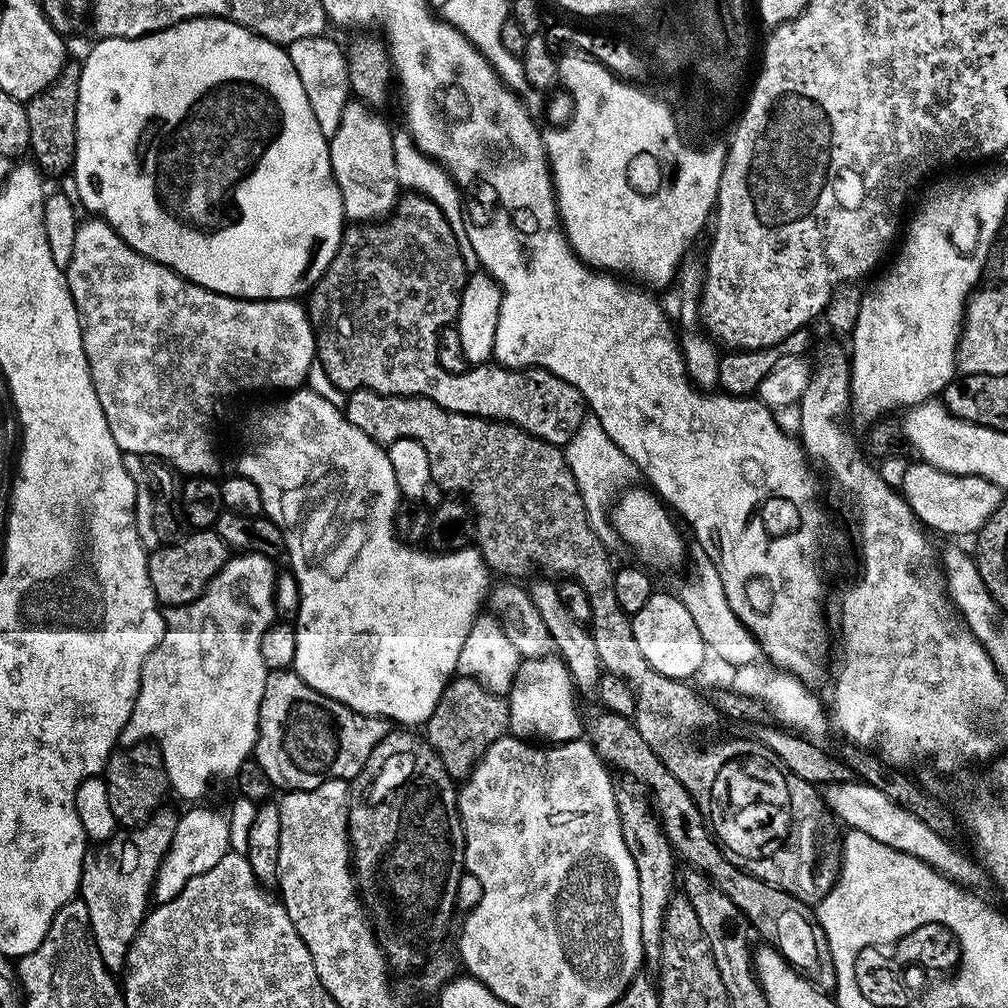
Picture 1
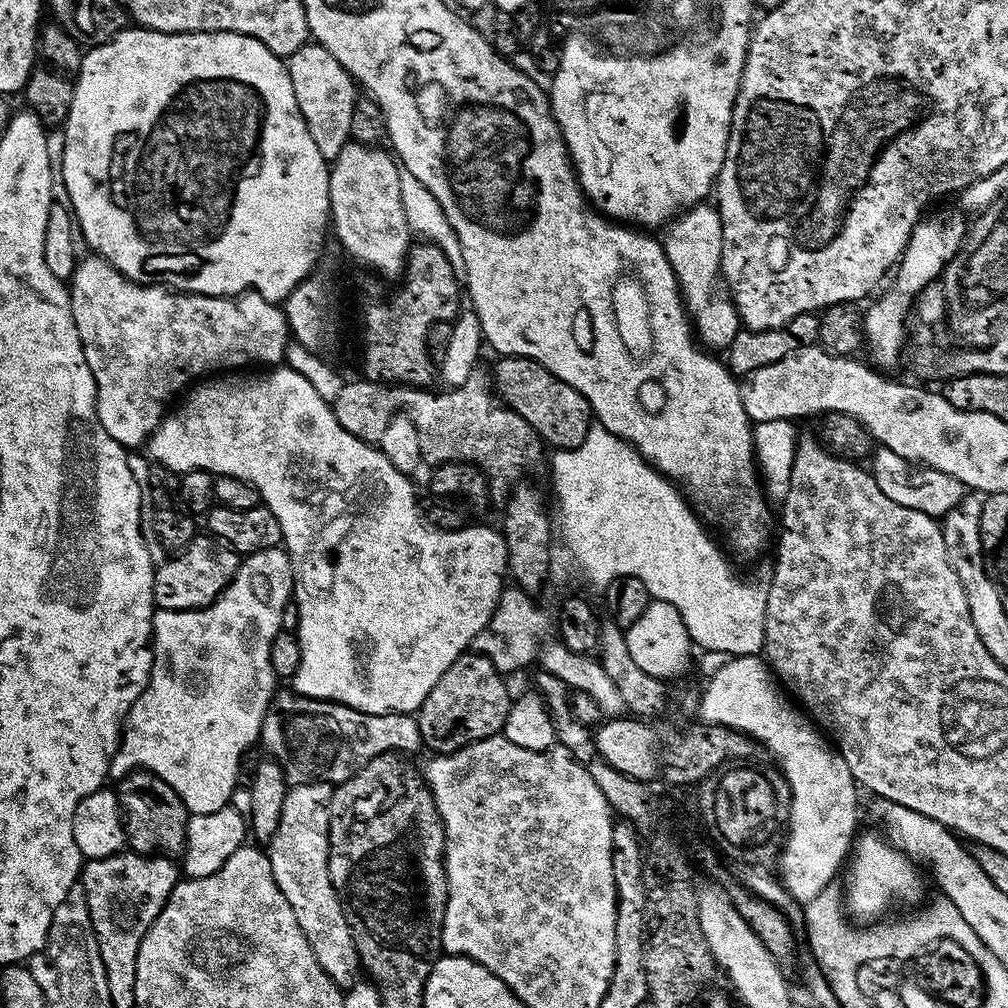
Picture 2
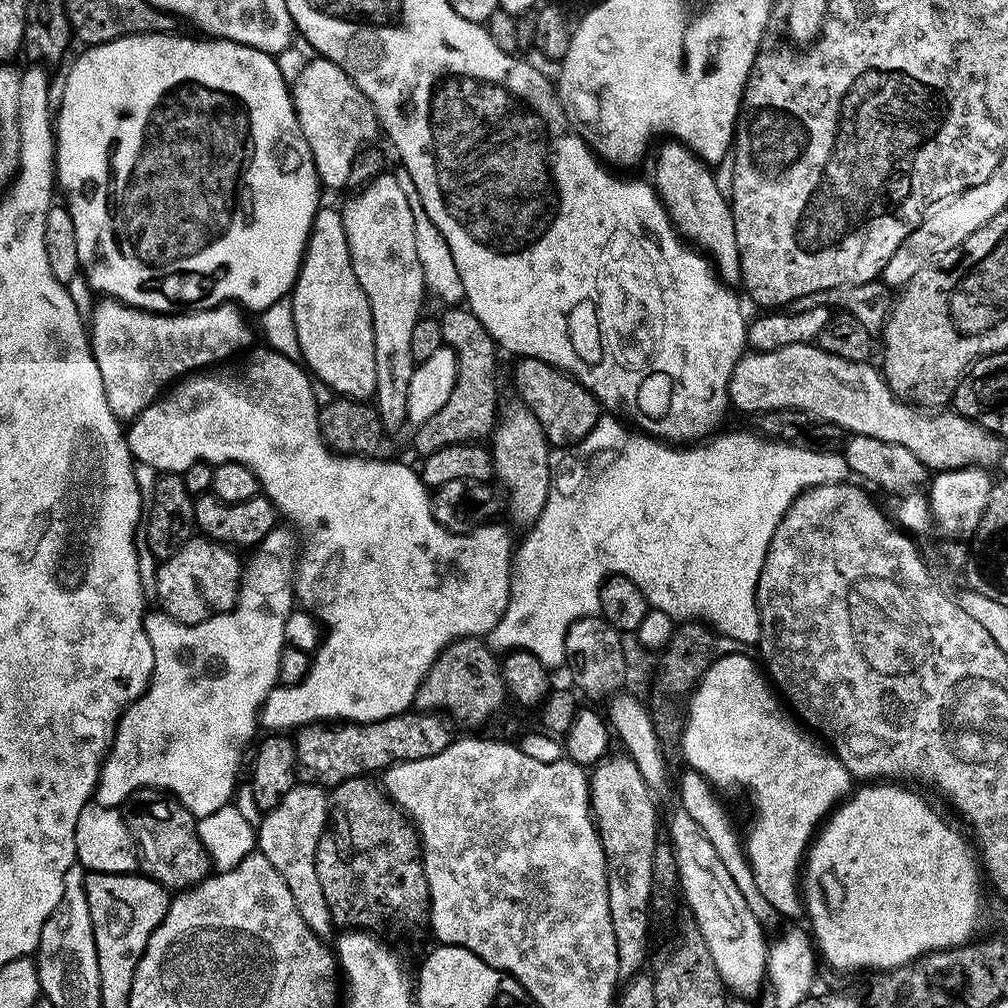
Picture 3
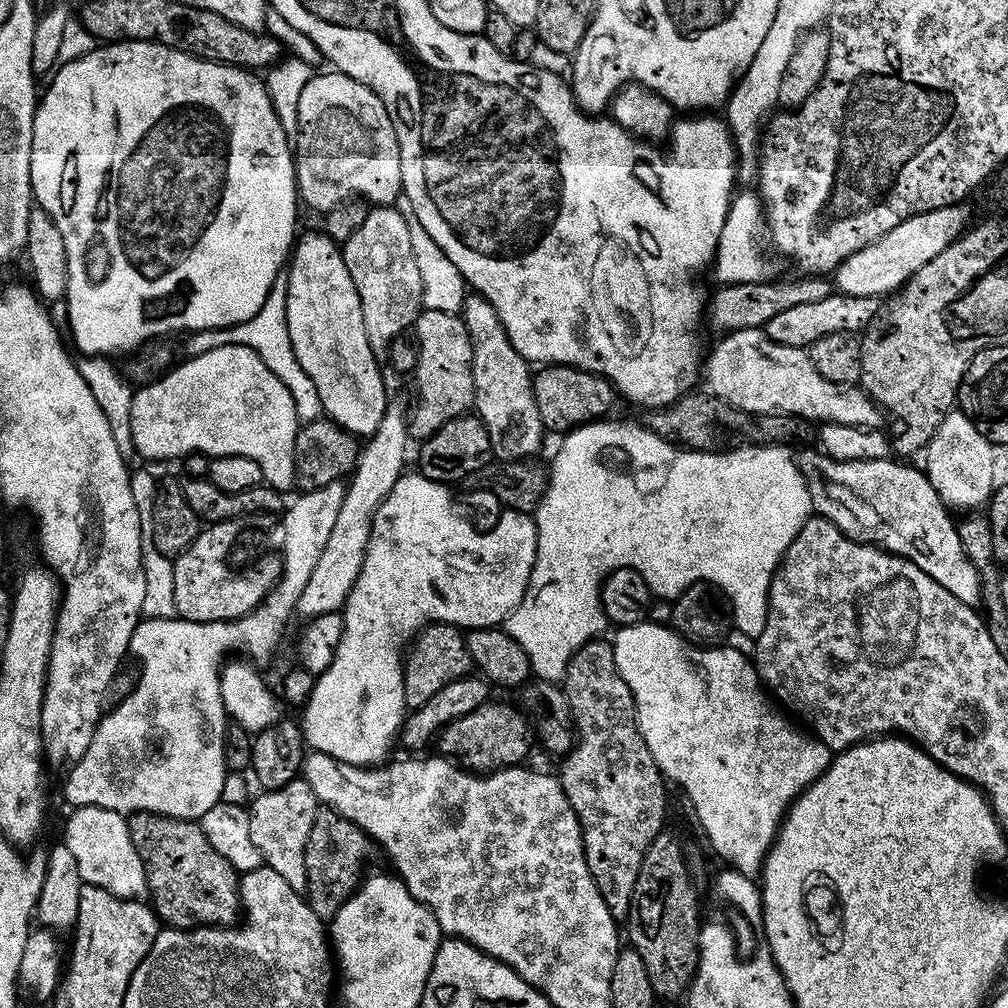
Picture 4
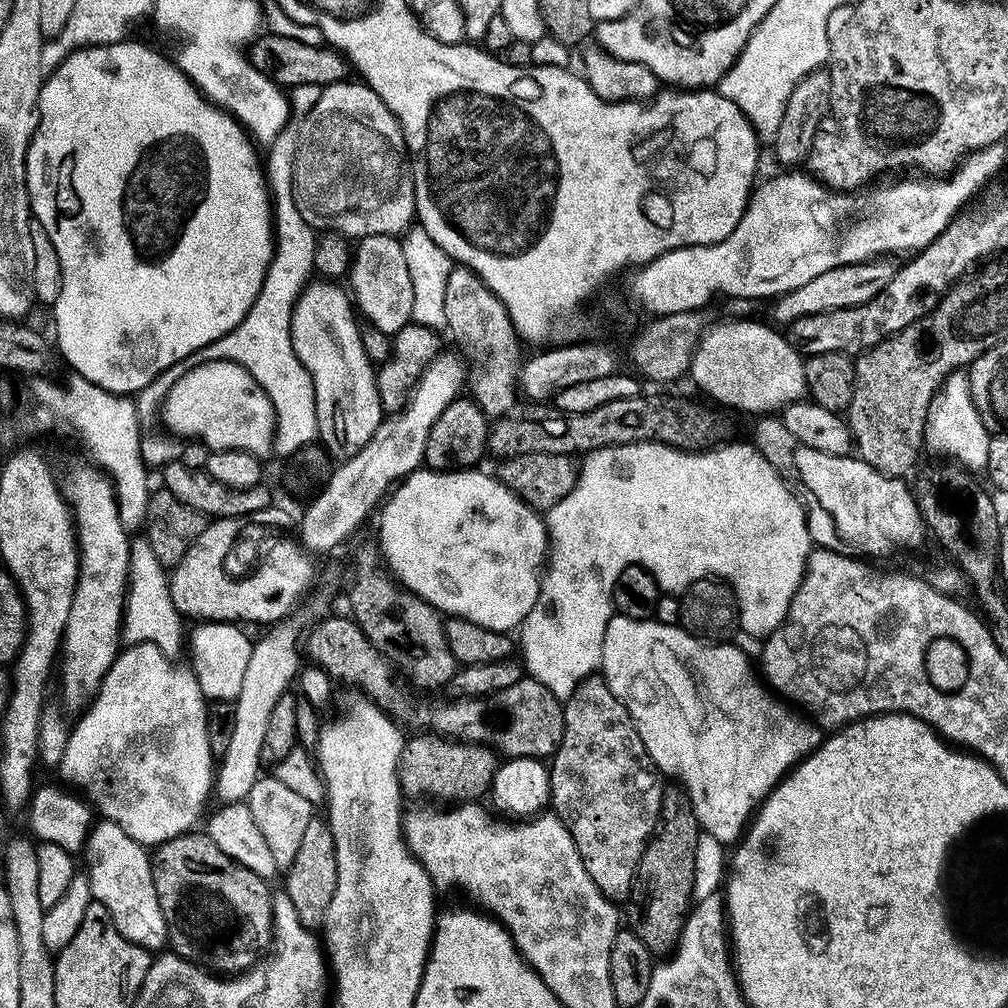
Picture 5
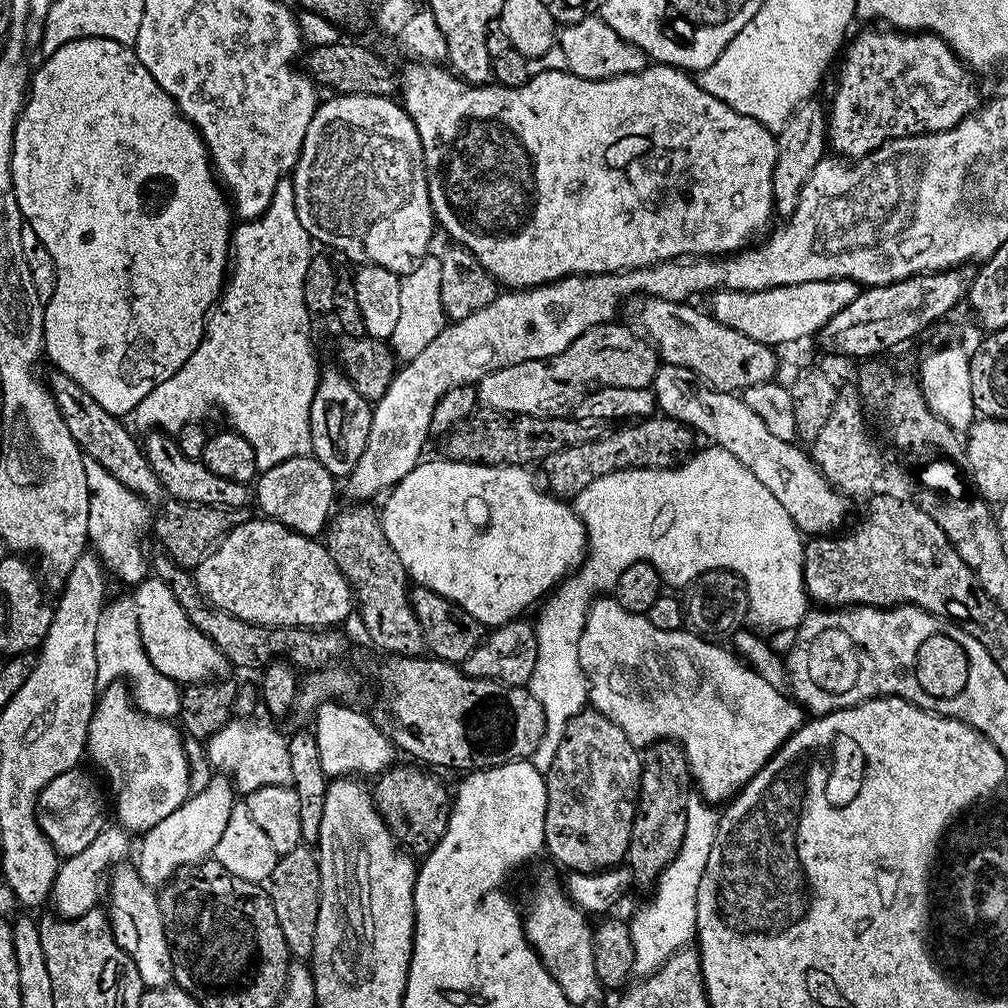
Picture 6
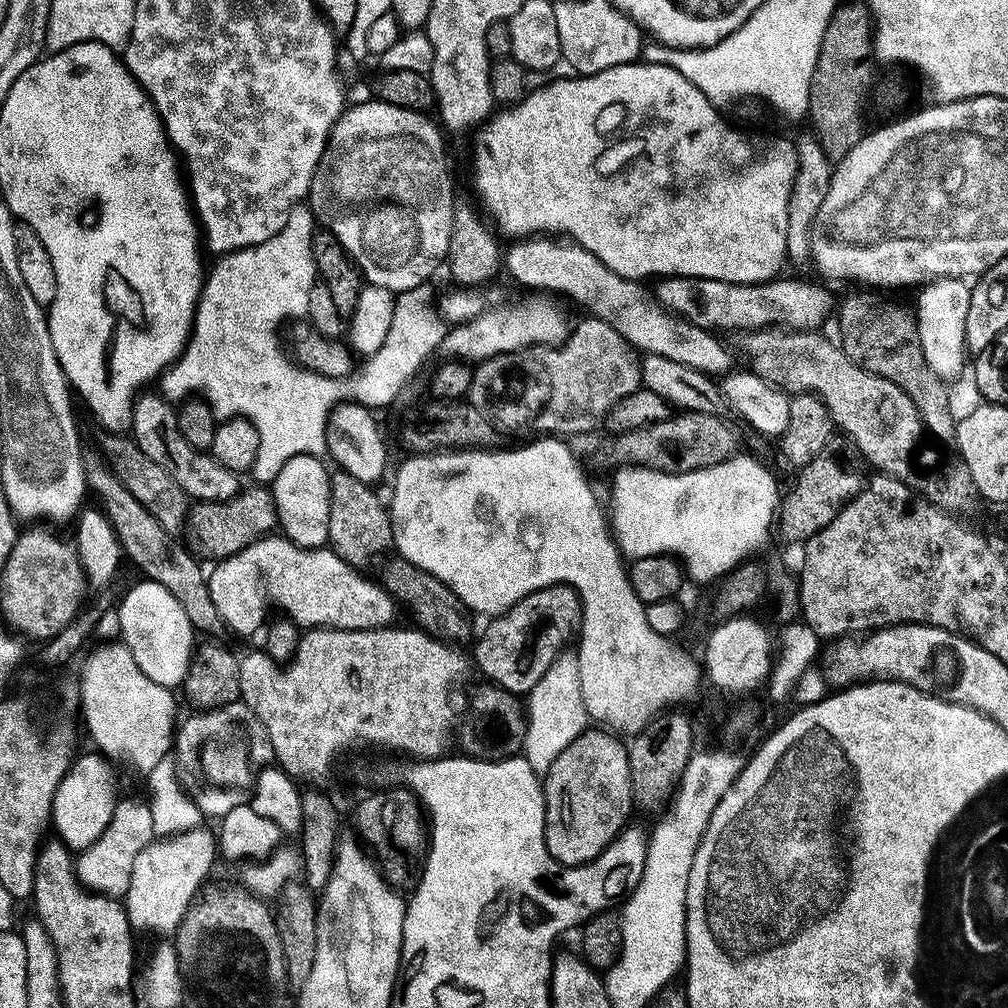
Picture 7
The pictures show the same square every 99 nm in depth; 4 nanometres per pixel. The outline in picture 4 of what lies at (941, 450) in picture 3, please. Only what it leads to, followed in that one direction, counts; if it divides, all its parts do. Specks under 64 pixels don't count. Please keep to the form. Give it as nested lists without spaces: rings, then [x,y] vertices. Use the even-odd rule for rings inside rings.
[[[747,328],[746,330],[737,330],[736,332],[729,332],[716,344],[716,349],[712,353],[707,353],[706,356],[706,380],[708,376],[707,391],[711,395],[717,396],[719,400],[726,401],[730,406],[734,406],[738,410],[746,410],[747,412],[785,412],[788,416],[798,416],[802,420],[809,422],[823,422],[825,424],[845,424],[846,426],[858,426],[859,428],[870,428],[873,430],[879,429],[880,416],[882,417],[881,409],[878,407],[876,401],[868,397],[868,393],[859,386],[851,384],[835,384],[826,378],[822,378],[822,374],[818,374],[818,370],[814,366],[814,362],[809,358],[807,351],[804,348],[791,348],[790,346],[780,345],[776,341],[772,341],[767,336],[764,330],[759,328]]]

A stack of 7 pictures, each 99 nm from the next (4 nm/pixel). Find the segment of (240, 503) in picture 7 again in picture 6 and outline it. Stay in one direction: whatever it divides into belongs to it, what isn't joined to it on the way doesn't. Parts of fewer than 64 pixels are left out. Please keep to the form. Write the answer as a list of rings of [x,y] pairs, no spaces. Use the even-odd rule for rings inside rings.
[[[169,499],[168,505],[155,513],[151,521],[151,531],[161,544],[163,551],[173,562],[182,568],[195,569],[204,561],[204,557],[212,551],[214,545],[223,540],[231,528],[244,523],[246,516],[243,511],[221,508],[214,504],[183,504],[181,500]]]

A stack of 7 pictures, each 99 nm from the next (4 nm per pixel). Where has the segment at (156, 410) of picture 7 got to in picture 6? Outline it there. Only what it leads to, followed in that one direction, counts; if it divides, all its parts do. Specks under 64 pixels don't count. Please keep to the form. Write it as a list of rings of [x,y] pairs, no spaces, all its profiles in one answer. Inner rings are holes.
[[[160,432],[147,433],[148,444],[146,440],[146,455],[148,461],[152,463],[153,470],[158,474],[158,478],[162,482],[165,493],[171,499],[181,500],[183,504],[214,504],[221,508],[231,508],[233,510],[247,509],[247,504],[250,505],[254,500],[254,488],[252,484],[243,484],[242,482],[230,482],[226,478],[218,478],[218,474],[213,474],[212,471],[206,470],[206,466],[201,460],[191,460],[186,458],[186,454],[182,454],[182,450],[178,450],[178,442],[171,435],[163,436]]]

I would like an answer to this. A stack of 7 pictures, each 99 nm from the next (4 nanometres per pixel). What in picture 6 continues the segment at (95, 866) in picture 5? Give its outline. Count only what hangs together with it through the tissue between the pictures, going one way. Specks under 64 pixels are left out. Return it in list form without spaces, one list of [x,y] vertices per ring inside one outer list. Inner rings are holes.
[[[121,862],[111,869],[106,884],[106,915],[112,922],[112,933],[122,950],[130,954],[145,989],[166,988],[173,983],[172,945],[164,933],[164,919],[157,893],[144,883],[135,863]]]

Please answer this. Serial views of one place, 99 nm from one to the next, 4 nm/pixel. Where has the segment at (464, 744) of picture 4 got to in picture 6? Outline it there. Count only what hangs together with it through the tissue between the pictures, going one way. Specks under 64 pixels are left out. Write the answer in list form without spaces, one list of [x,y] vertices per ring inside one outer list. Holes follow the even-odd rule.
[[[407,762],[384,770],[372,788],[373,800],[393,835],[413,855],[425,856],[431,852],[446,832],[451,812],[451,793],[445,784],[427,769]]]

